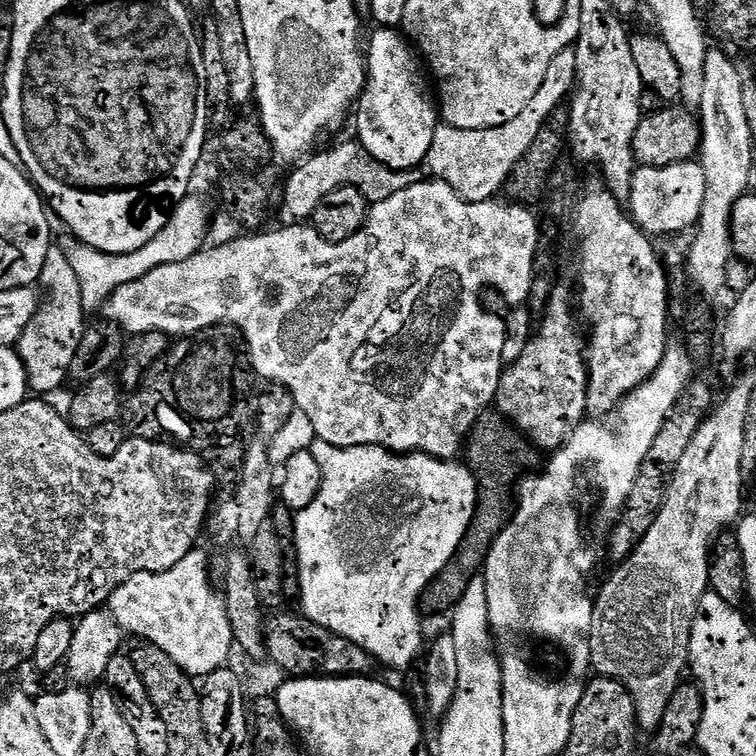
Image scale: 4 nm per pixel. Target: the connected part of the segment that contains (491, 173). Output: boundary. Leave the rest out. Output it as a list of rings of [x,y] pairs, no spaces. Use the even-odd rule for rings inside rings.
[[[576,49],[562,50],[554,62],[550,62],[550,70],[546,70],[546,82],[530,98],[530,106],[514,118],[514,122],[506,122],[506,126],[494,126],[486,130],[458,130],[454,126],[441,123],[434,134],[434,142],[426,154],[422,165],[425,177],[441,180],[449,184],[462,199],[470,202],[491,200],[496,192],[508,183],[508,175],[518,166],[518,162],[534,146],[538,134],[549,123],[552,111],[560,103],[571,97],[576,87]]]

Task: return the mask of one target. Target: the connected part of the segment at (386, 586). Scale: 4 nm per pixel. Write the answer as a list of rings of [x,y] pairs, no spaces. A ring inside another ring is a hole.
[[[316,440],[310,449],[318,466],[322,466],[322,486],[310,502],[301,512],[295,513],[296,519],[296,552],[294,558],[300,567],[300,595],[298,603],[301,604],[303,615],[313,620],[318,626],[362,646],[377,665],[385,664],[388,668],[408,668],[412,663],[421,659],[426,648],[426,639],[420,633],[420,620],[422,613],[419,609],[420,598],[424,595],[434,577],[450,562],[452,555],[458,550],[466,530],[476,517],[476,505],[478,503],[478,489],[472,472],[467,463],[456,460],[439,460],[428,456],[425,452],[410,452],[404,455],[391,452],[389,448],[378,446],[354,446],[353,448],[339,448],[330,446],[330,442]]]

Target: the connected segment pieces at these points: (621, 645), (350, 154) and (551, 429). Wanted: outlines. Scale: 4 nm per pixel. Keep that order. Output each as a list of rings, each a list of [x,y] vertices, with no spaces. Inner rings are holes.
[[[744,380],[736,384],[715,405],[707,418],[701,419],[700,429],[694,434],[682,460],[672,476],[665,502],[650,530],[636,544],[636,549],[622,563],[611,569],[612,577],[594,596],[592,629],[588,631],[588,645],[592,655],[591,667],[601,677],[621,683],[636,703],[636,723],[639,731],[655,734],[663,722],[663,715],[686,676],[689,667],[690,634],[698,614],[698,602],[709,591],[709,559],[718,537],[727,524],[735,525],[741,519],[740,499],[746,489],[742,478],[742,450],[744,449],[744,423],[748,420],[748,407],[754,398],[752,384]]]
[[[358,142],[340,144],[329,152],[318,156],[312,154],[293,170],[284,186],[284,208],[296,222],[307,221],[314,210],[322,202],[326,194],[339,188],[358,188],[360,193],[370,202],[390,198],[390,194],[398,194],[398,190],[406,190],[411,184],[420,183],[422,176],[416,170],[393,170],[378,162]]]
[[[564,286],[557,287],[548,299],[548,311],[538,324],[538,331],[529,340],[522,356],[513,364],[507,365],[500,374],[500,385],[496,391],[495,407],[526,439],[535,444],[541,453],[551,454],[568,441],[572,431],[586,419],[588,365],[586,363],[586,344],[576,333],[576,320],[572,317],[574,304],[568,301]]]

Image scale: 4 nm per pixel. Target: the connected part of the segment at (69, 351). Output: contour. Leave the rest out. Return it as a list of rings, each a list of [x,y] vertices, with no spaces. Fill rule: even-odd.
[[[59,246],[49,248],[38,284],[41,289],[44,287],[48,291],[49,316],[45,320],[37,318],[30,322],[30,326],[22,334],[18,351],[27,368],[29,389],[37,395],[46,396],[46,393],[58,389],[69,377],[69,368],[86,331],[86,309],[82,302],[78,274],[71,269],[65,252]],[[43,340],[48,348],[39,348]]]

